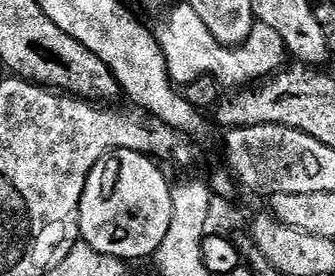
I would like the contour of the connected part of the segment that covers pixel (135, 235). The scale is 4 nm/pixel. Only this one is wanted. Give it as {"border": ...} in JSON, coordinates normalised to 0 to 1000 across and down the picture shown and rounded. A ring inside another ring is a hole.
{"border":[[[346,543],[293,605],[299,659],[278,656],[269,696],[239,728],[239,859],[343,935],[391,942],[463,924],[507,815],[516,678],[439,558]]]}

